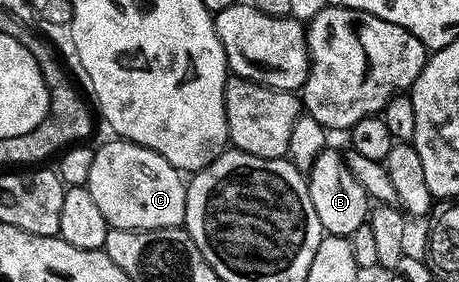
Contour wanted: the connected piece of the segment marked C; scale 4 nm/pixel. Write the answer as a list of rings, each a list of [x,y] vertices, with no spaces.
[[[113,140],[94,149],[92,171],[88,171],[84,186],[100,206],[104,219],[115,229],[179,228],[186,219],[187,182],[183,174],[148,147]]]

